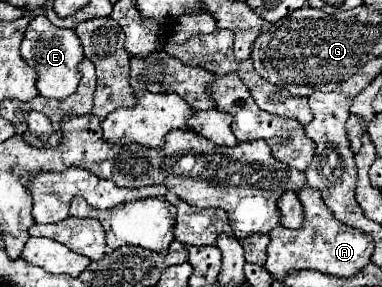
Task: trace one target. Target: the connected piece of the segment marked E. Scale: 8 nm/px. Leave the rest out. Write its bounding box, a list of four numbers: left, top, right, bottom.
[20,16,82,98]

